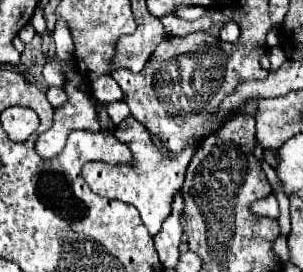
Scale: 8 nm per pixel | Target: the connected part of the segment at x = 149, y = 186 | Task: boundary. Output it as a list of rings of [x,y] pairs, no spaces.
[[[133,116],[125,118],[115,128],[115,136],[121,142],[131,146],[131,152],[135,156],[133,164],[115,164],[115,166],[113,164],[85,164],[83,166],[83,178],[95,194],[111,198],[111,200],[121,200],[121,202],[133,204],[139,210],[141,220],[147,226],[149,234],[155,236],[161,230],[163,220],[171,212],[173,196],[179,192],[179,188],[183,184],[185,170],[189,166],[189,160],[193,158],[193,152],[197,150],[197,146],[201,144],[203,138],[191,138],[181,152],[165,154],[153,144],[153,140],[149,138],[149,132]]]

